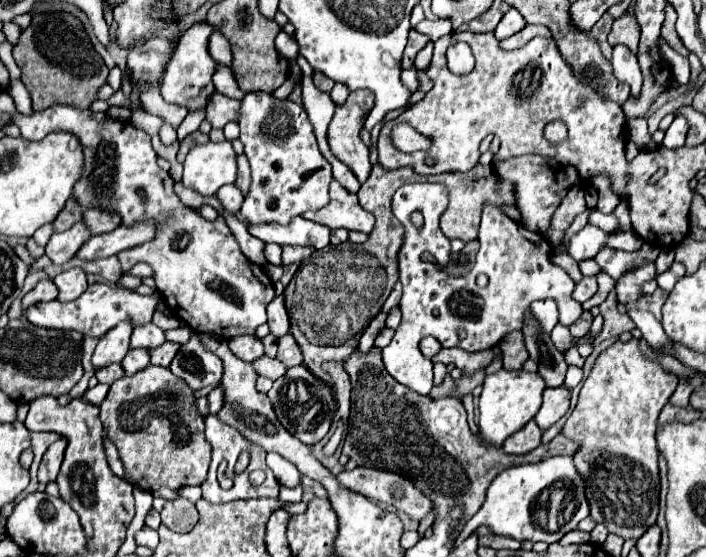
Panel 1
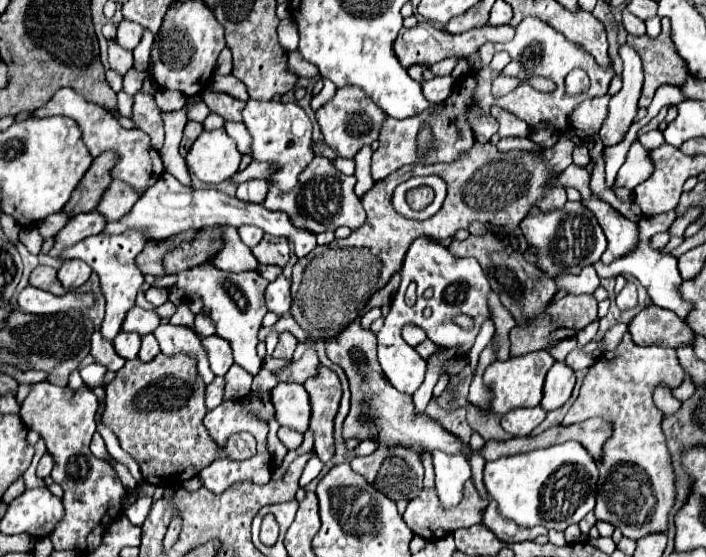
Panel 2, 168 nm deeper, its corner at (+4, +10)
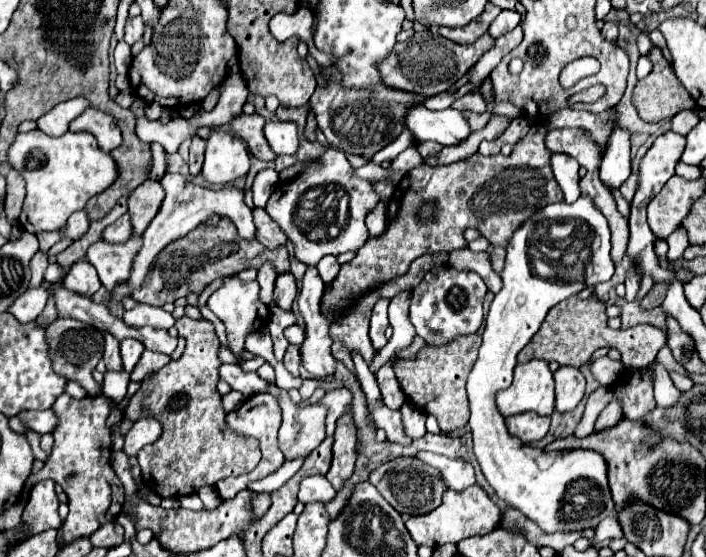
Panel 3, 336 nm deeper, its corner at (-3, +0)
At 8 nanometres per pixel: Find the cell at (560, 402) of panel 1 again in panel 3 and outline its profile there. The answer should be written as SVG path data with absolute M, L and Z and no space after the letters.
M561 366L553 376L555 376L555 394L557 394L555 408L559 412L573 410L581 402L585 392L583 374L573 366Z

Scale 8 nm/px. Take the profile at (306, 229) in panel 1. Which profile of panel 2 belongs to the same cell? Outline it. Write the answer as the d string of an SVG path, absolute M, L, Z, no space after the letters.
M164 172L160 180L140 196L140 200L132 206L130 214L126 214L126 218L120 218L118 222L108 222L102 234L122 234L122 230L142 230L146 236L160 240L188 228L202 230L202 228L212 228L216 224L230 224L230 226L252 224L252 226L262 228L266 234L284 236L294 242L298 258L310 254L310 250L316 246L316 234L310 234L310 230L298 230L298 226L294 226L290 218L286 218L286 214L266 210L264 204L242 202L218 190L194 190L190 186L182 186L168 172Z

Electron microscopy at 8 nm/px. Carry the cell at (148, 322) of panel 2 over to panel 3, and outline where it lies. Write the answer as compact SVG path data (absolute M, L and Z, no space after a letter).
M137 304L133 310L127 310L123 314L123 320L129 326L155 326L165 330L169 330L175 324L175 318L169 312L147 304Z

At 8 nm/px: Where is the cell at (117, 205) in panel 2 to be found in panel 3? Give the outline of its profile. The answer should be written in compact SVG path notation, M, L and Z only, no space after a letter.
M145 180L137 190L129 196L129 214L133 220L133 230L137 236L145 232L153 216L157 214L157 208L161 208L161 200L165 198L165 190L157 180Z

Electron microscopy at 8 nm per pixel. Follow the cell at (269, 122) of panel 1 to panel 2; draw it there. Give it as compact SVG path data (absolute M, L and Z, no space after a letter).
M248 100L242 112L244 126L252 136L252 160L270 162L274 172L268 176L268 186L278 186L280 192L294 190L298 186L298 174L312 162L312 122L304 108L296 102L276 102L276 100Z

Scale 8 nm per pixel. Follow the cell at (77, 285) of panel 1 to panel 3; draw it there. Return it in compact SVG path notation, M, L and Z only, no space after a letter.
M79 260L69 268L69 272L63 280L63 286L77 292L77 294L91 296L101 288L101 282L99 282L95 268L87 260Z

